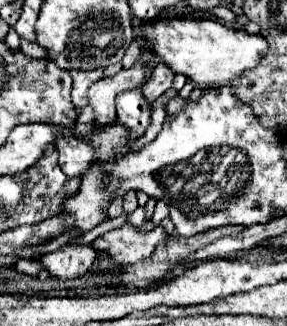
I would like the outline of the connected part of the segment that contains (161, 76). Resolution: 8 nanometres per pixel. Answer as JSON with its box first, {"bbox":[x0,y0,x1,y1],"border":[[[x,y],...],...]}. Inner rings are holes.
{"bbox":[143,63,175,103],"border":[[[159,63],[155,69],[153,69],[153,75],[147,79],[143,91],[145,91],[145,97],[149,99],[149,103],[153,103],[157,97],[161,97],[173,83],[173,77],[175,73],[165,65],[165,63]]]}

